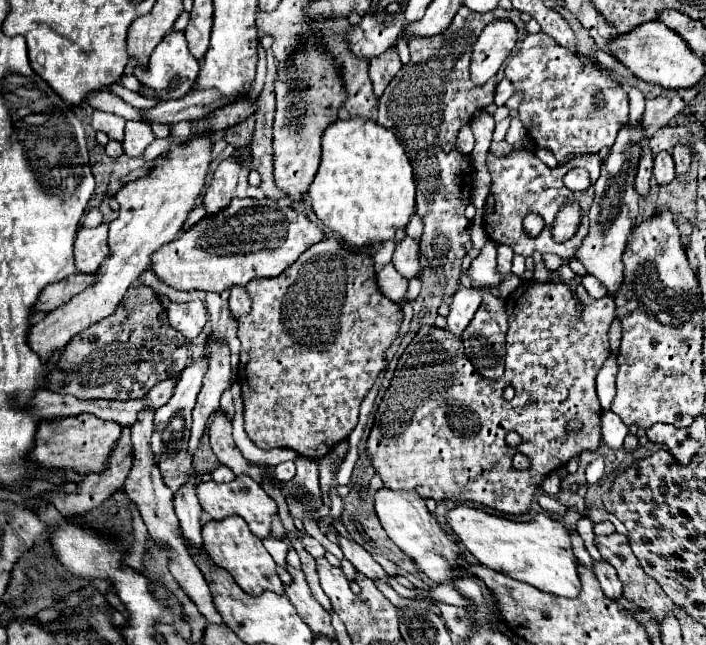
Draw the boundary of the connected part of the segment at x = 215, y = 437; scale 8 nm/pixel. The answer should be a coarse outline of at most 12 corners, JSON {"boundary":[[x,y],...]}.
{"boundary":[[220,413],[210,423],[210,445],[234,475],[258,475],[232,439],[232,423]]}

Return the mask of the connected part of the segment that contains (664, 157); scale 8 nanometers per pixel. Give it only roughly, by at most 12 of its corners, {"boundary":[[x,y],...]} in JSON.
{"boundary":[[668,151],[654,157],[654,179],[668,185],[676,177],[674,159]]}

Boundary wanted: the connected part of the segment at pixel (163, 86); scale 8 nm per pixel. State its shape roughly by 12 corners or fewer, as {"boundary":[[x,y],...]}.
{"boundary":[[174,29],[150,55],[148,69],[128,74],[156,89],[160,99],[180,99],[198,77],[184,31]]}

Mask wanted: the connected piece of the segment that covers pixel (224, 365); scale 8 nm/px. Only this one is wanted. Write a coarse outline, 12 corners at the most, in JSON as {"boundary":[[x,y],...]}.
{"boundary":[[210,345],[210,363],[192,411],[188,455],[230,387],[230,351]]}

